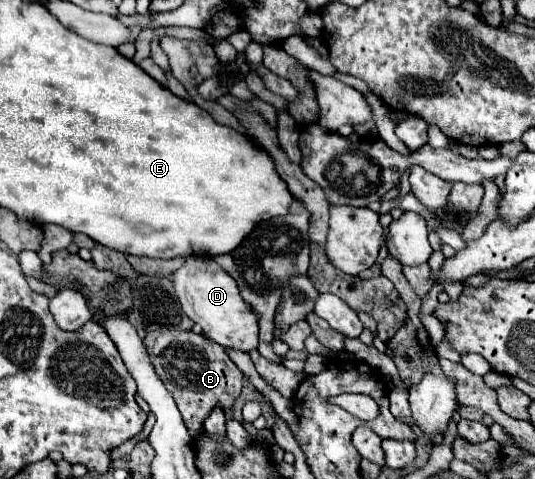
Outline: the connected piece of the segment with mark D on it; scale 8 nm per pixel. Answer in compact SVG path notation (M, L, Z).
M188 256L184 266L172 276L182 312L202 326L202 334L226 350L252 352L258 348L258 316L242 300L238 284L208 256Z

